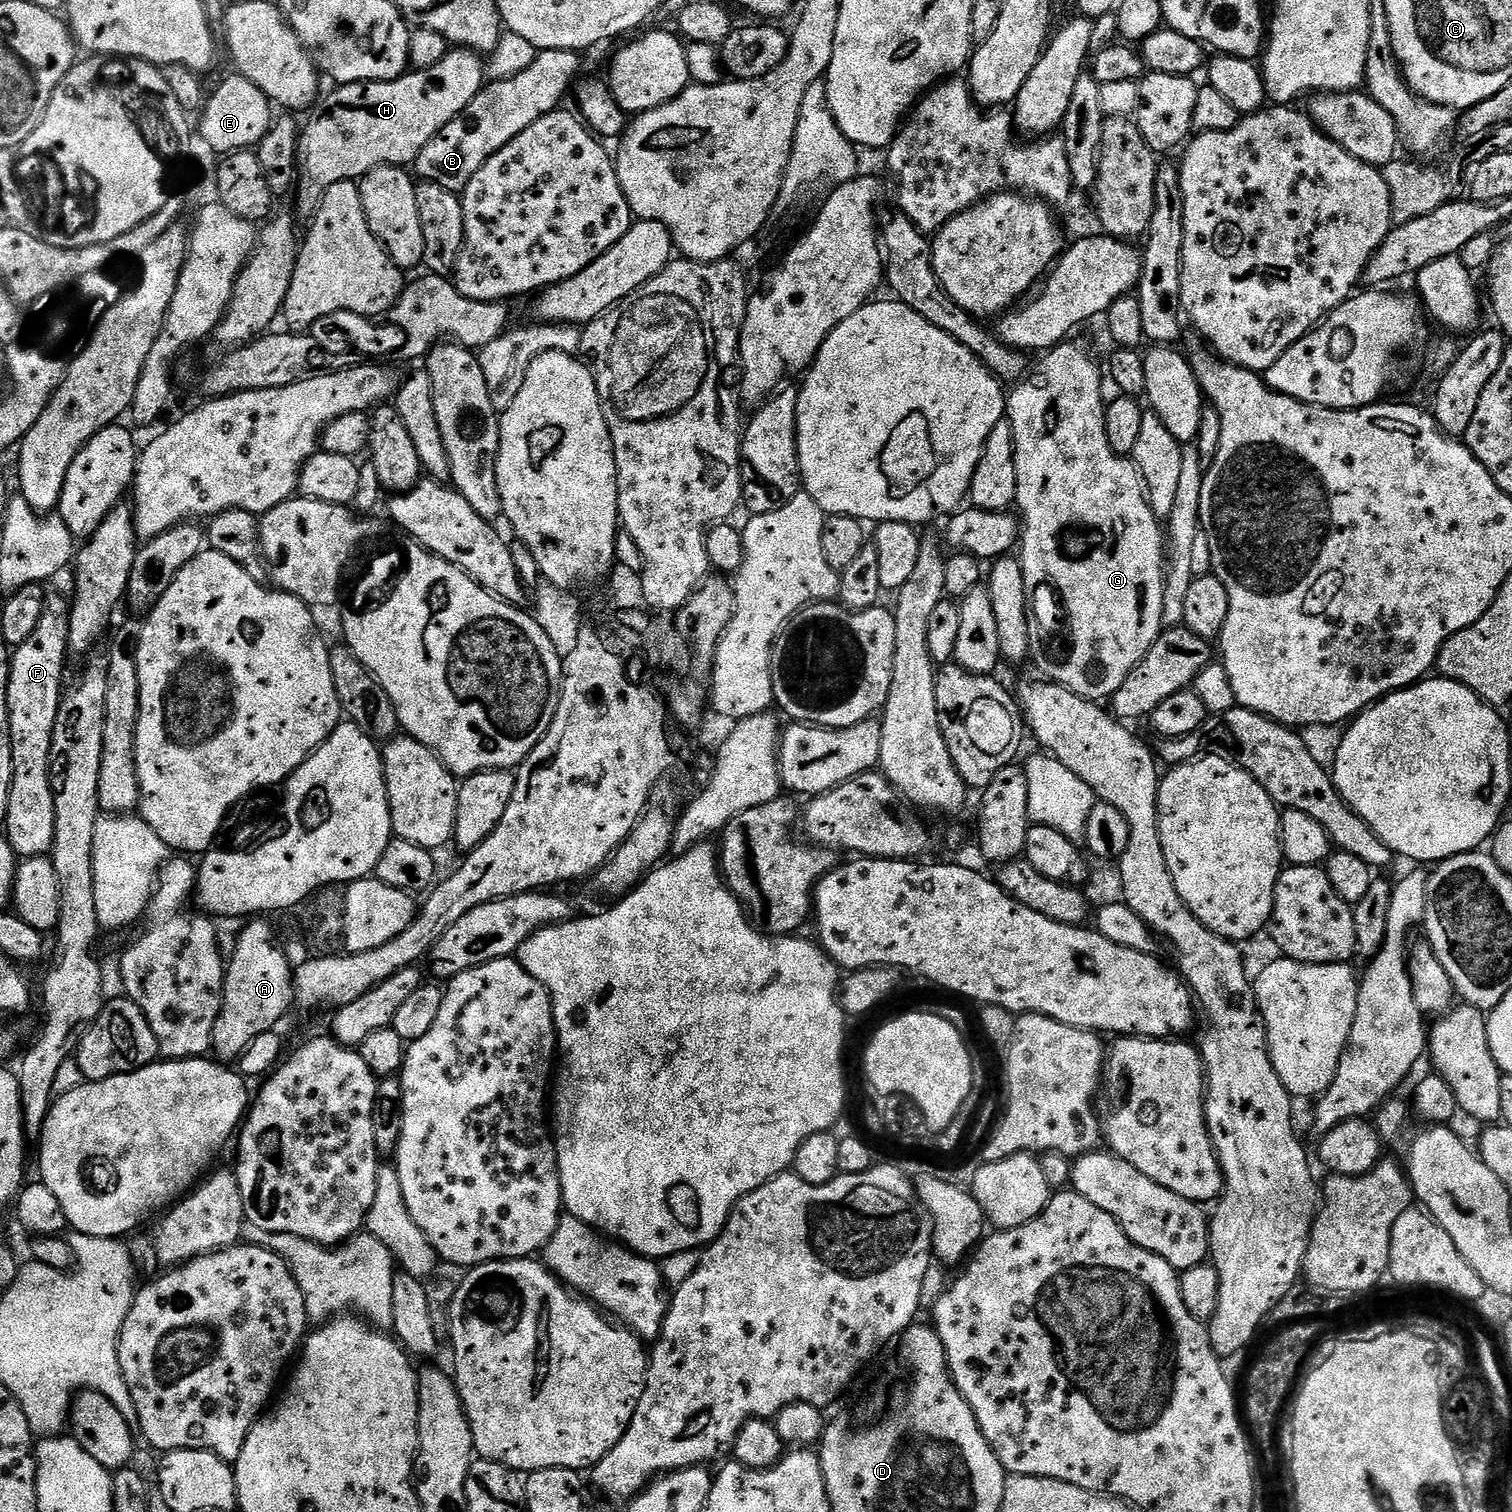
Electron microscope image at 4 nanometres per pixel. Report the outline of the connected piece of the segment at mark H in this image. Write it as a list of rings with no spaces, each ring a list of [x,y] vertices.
[[[453,47],[430,70],[412,70],[396,80],[339,85],[337,92],[325,95],[315,105],[313,116],[300,133],[295,215],[301,221],[311,221],[326,198],[326,190],[338,182],[359,181],[376,168],[411,165],[430,138],[474,102],[485,83],[485,61],[467,48]]]

